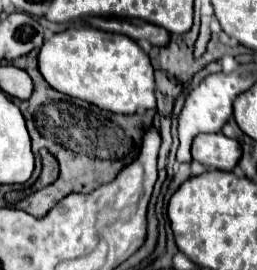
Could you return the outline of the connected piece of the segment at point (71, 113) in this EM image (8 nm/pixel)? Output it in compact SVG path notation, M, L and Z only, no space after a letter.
M37 49L21 57L21 67L31 75L35 91L29 101L21 101L19 109L27 121L27 131L33 139L33 145L45 147L59 161L61 189L43 189L39 191L43 197L25 197L21 203L17 203L17 207L25 209L33 217L45 217L63 197L71 193L91 193L99 185L113 181L115 175L137 157L145 125L141 115L115 115L111 111L101 111L91 103L51 89L37 69Z

